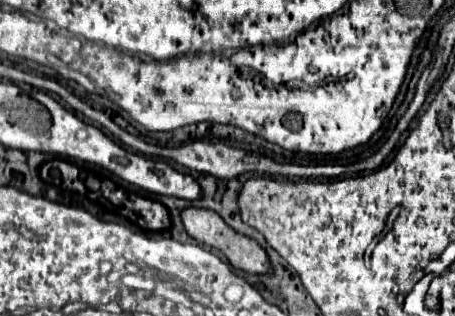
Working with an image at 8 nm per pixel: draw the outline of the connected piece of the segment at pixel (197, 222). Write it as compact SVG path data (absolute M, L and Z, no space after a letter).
M185 208L181 212L181 218L183 218L183 224L185 224L185 230L191 238L195 238L197 242L201 244L207 244L211 248L217 248L219 252L223 252L227 256L227 260L231 262L233 268L239 268L239 270L245 270L249 274L269 274L273 268L271 268L271 260L265 252L265 248L259 246L257 240L249 238L249 236L243 236L243 234L237 234L231 226L225 226L225 222L221 222L221 216L215 214L213 210L205 210L205 208Z

